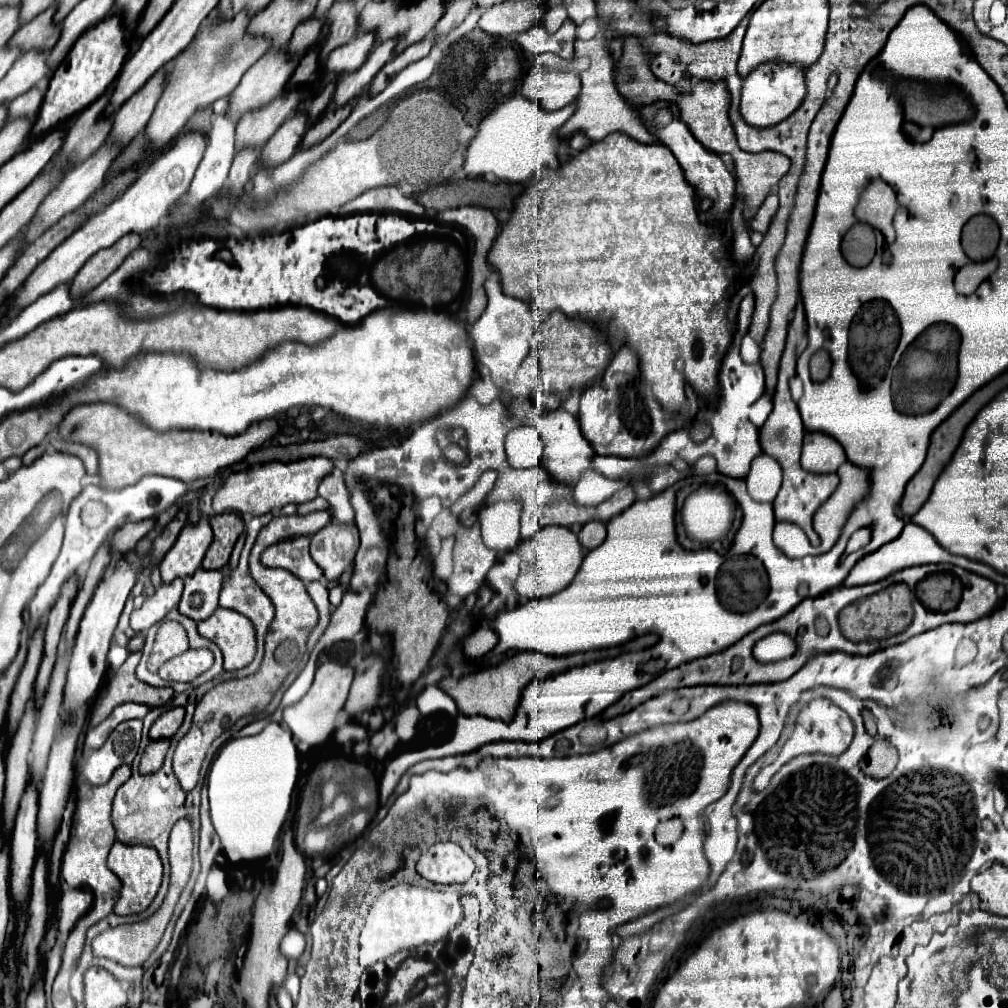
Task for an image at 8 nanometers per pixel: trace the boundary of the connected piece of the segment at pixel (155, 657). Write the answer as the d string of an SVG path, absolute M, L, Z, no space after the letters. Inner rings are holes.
M164 621L156 633L154 649L148 659L148 669L156 673L162 663L166 663L168 659L184 651L188 651L188 637L186 637L184 627L176 621Z

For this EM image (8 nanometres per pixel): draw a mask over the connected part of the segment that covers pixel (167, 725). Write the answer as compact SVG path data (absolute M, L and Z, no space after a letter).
M172 707L162 713L150 727L150 739L170 739L184 719L184 707Z

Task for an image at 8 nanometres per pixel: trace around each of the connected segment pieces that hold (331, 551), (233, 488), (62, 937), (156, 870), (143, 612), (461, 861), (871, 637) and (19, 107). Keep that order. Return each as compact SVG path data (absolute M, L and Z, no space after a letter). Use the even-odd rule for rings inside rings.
M328 523L322 531L312 535L310 555L324 569L328 581L336 581L348 565L352 565L358 551L358 531L354 523Z
M310 457L310 459L300 459L300 461L270 461L246 471L232 473L224 479L224 483L216 489L212 509L214 513L226 513L234 511L240 515L252 515L260 517L270 513L272 509L280 509L288 503L306 503L316 497L316 489L320 481L334 471L334 463L326 457Z
M62 887L62 895L58 901L58 937L56 937L56 945L48 953L48 959L50 959L48 963L52 963L52 959L62 957L62 949L68 933L78 923L78 919L86 915L86 911L92 907L92 901L94 899L90 891Z
M116 841L112 845L110 855L108 855L108 867L122 881L120 899L118 899L118 903L114 907L114 913L116 915L142 913L152 903L152 899L156 897L156 893L160 889L160 881L162 881L162 861L158 857L158 851L152 849L152 847L128 847L128 845Z
M174 579L172 583L162 583L160 589L144 601L144 605L132 613L130 627L134 631L146 631L154 623L162 621L170 609L174 609L182 595L182 579Z
M436 843L418 859L416 869L432 883L464 883L474 873L474 861L456 843Z
M906 583L890 585L866 599L860 599L840 611L840 631L848 641L882 641L902 633L912 623L912 591Z
M30 89L24 95L20 95L14 101L10 101L8 103L8 121L20 119L20 115L28 115L28 119L34 119L38 115L42 97L44 95L38 89Z

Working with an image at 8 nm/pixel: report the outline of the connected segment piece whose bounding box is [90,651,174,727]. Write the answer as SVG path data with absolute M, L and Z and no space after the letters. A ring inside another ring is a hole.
M140 651L130 653L128 659L122 663L122 667L110 679L106 693L96 699L90 711L92 727L104 721L110 715L110 711L120 703L138 701L138 703L146 703L148 707L162 707L174 697L172 687L152 687L136 677L136 667L140 663L140 657L142 657Z

